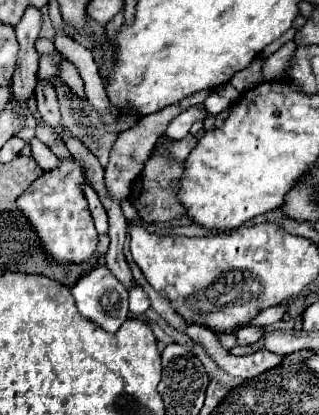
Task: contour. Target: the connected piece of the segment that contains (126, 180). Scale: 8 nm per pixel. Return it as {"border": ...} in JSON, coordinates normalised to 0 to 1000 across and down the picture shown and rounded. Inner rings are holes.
{"border":[[[665,214],[602,224],[602,229],[589,229],[583,239],[558,243],[558,248],[545,248],[545,253],[514,258],[514,263],[495,267],[495,272],[451,277],[420,306],[408,306],[408,311],[395,311],[395,316],[382,316],[382,320],[370,325],[370,340],[357,345],[357,354],[351,354],[351,364],[345,364],[345,393],[339,393],[332,407],[326,407],[326,446],[332,446],[332,460],[339,460],[339,475],[345,475],[345,480],[357,480],[357,484],[376,489],[376,484],[389,484],[389,480],[408,475],[408,460],[414,460],[420,436],[439,427],[458,383],[476,373],[483,349],[489,349],[495,330],[520,316],[527,296],[533,296],[552,277],[564,277],[577,263],[589,263],[589,258],[602,258],[602,253],[633,253],[633,248],[646,243],[646,234],[658,229],[658,219],[665,219]]]}

